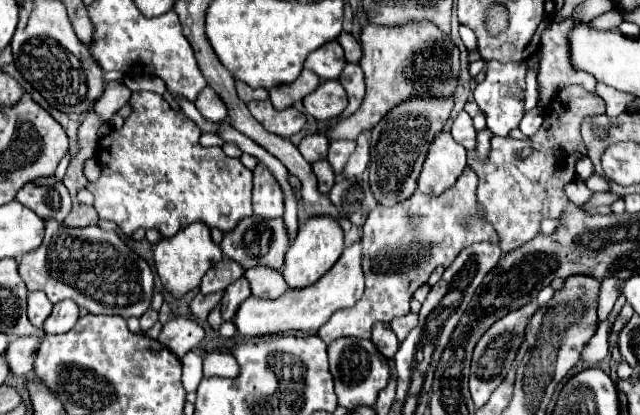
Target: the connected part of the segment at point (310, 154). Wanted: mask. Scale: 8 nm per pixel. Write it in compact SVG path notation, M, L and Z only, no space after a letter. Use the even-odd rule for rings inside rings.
M313 133L307 135L301 143L299 143L299 151L305 157L307 163L315 163L327 157L327 147L329 147L329 139L323 133Z

